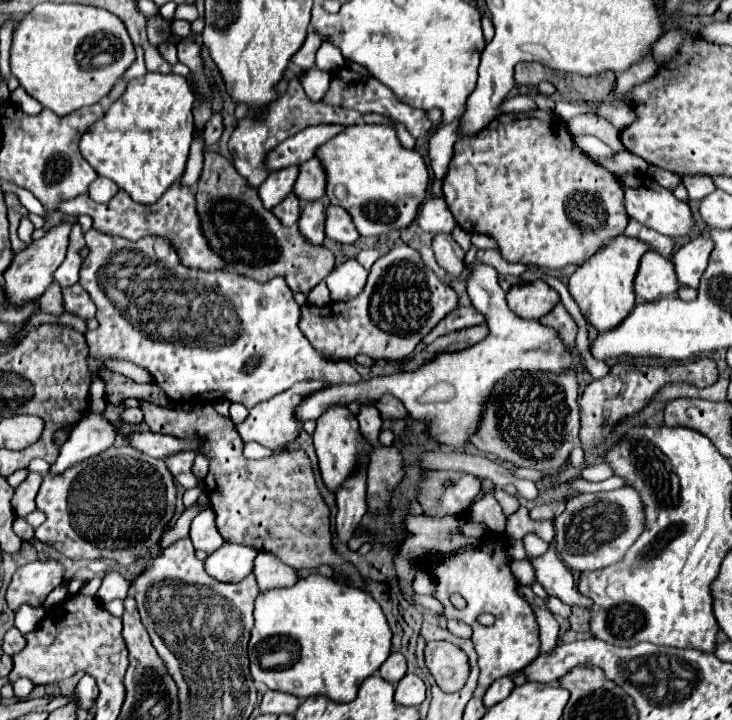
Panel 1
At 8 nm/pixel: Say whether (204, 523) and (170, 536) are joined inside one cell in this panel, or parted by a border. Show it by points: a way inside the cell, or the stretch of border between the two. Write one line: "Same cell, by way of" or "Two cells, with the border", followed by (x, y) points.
Two cells, with the border (189, 537), (190, 525), (192, 524), (194, 518), (197, 517), (202, 511), (211, 508)

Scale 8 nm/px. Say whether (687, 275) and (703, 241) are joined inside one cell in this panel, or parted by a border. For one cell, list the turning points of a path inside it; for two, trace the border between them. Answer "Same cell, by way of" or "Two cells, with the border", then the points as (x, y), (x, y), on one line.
Same cell, by way of (695, 257)

